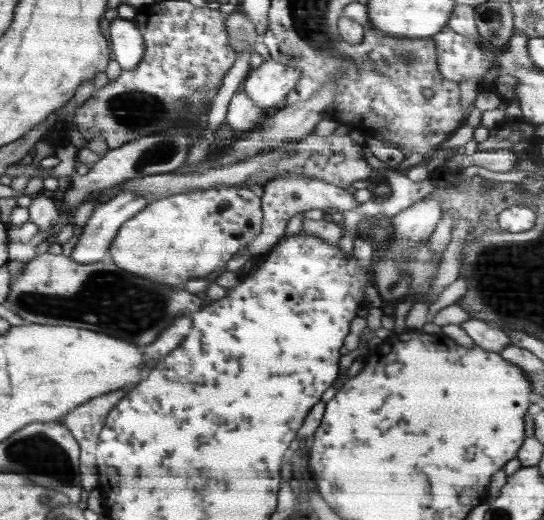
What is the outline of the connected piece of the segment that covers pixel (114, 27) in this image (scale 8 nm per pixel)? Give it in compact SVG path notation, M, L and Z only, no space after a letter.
M115 19L110 25L113 58L123 70L133 69L143 59L145 43L139 28L130 20Z

